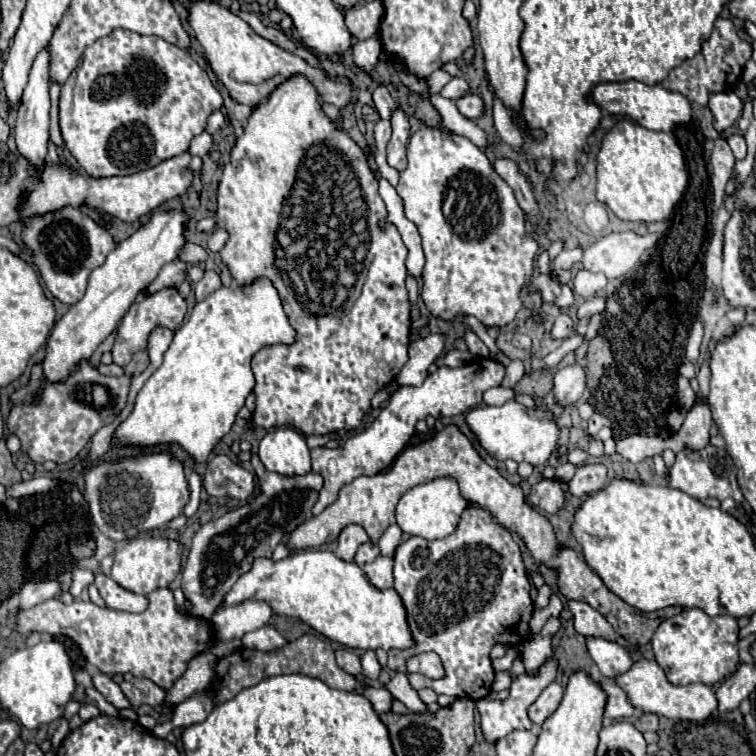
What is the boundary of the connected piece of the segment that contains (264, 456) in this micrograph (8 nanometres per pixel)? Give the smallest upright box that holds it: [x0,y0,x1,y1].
[259,428,311,476]

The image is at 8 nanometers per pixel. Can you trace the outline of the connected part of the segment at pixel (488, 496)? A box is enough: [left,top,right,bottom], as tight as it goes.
[287,424,661,646]

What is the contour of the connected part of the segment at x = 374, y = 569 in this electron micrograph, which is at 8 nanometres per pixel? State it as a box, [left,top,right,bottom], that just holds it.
[363,556,393,590]

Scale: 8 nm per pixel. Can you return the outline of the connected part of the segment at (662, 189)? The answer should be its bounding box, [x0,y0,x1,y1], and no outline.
[597,118,689,222]

